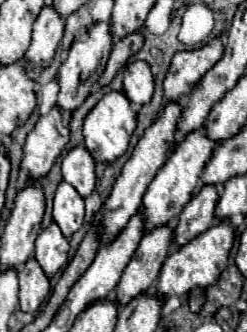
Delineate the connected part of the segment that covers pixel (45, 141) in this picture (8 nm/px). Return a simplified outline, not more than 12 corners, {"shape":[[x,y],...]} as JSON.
{"shape":[[55,106],[27,136],[21,170],[43,180],[67,142]]}

